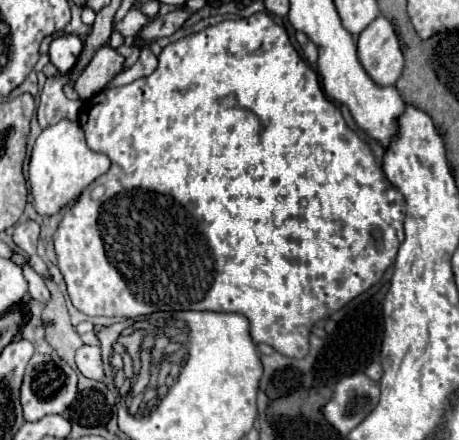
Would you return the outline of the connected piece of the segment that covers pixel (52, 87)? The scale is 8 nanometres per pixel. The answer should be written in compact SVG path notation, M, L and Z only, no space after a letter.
M58 74L46 80L44 90L40 92L38 104L38 124L40 128L48 128L58 124L60 120L76 120L80 112L80 102L72 102L64 96L62 86L68 82L70 74Z

